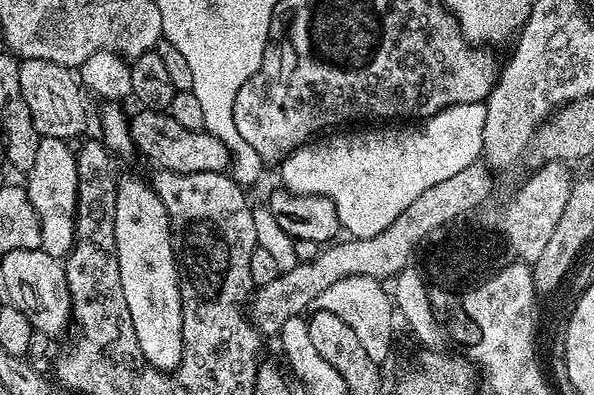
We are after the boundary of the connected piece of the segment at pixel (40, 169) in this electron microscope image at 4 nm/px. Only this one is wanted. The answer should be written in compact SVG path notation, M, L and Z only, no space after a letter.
M40 137L33 168L25 176L25 189L39 217L39 249L57 259L66 259L75 243L75 205L77 204L77 160L72 143L61 138Z

